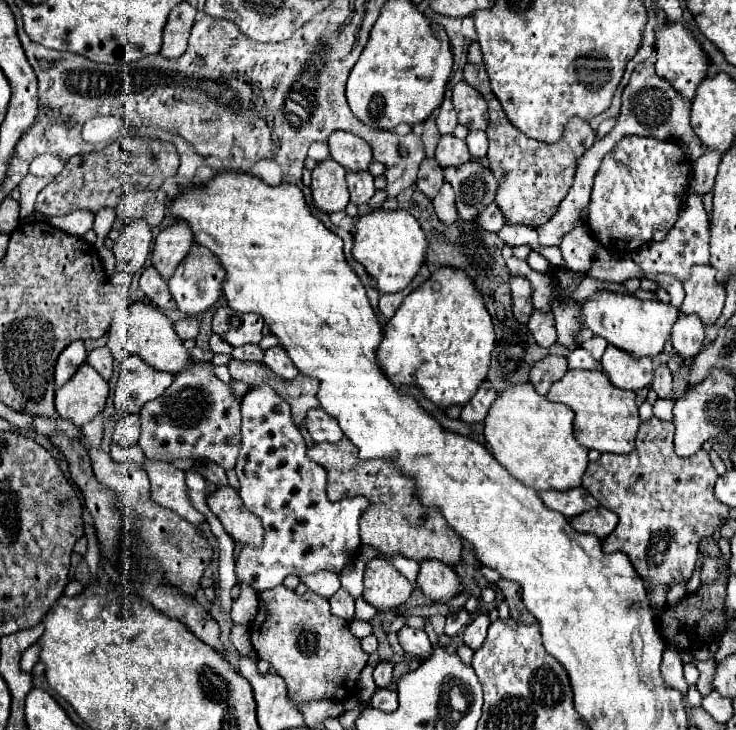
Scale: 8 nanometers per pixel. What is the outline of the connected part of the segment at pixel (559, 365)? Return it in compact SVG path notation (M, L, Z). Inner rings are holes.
M548 355L544 359L540 359L538 363L534 363L532 371L530 371L530 383L534 385L534 389L540 395L546 395L550 385L558 379L562 379L562 375L568 371L568 361L562 355Z

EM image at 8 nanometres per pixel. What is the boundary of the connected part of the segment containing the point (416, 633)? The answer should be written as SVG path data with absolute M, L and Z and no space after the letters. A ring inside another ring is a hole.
M402 627L398 631L398 639L400 639L402 649L414 659L424 661L432 655L432 643L430 643L426 631L420 631L420 629L414 629L414 627Z

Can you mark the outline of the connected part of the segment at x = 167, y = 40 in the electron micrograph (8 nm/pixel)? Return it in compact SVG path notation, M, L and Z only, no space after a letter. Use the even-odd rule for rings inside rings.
M188 1L178 3L170 11L168 23L164 27L164 45L160 49L160 55L168 59L178 59L186 51L190 29L194 25L194 15L196 9Z

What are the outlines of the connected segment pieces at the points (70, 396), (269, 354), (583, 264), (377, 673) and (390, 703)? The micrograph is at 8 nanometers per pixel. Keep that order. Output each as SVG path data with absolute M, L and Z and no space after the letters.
M84 363L70 381L56 389L56 413L62 419L72 421L76 427L82 427L104 409L106 397L108 383L94 367Z
M276 345L272 349L268 349L264 353L264 363L280 377L284 379L294 379L294 375L298 375L298 369L294 367L290 355L282 349L282 345Z
M578 225L570 233L562 235L562 243L558 247L566 261L566 267L584 273L586 267L590 267L590 259L594 257L598 245L600 243L594 239L594 235L590 235L590 229L586 225Z
M380 661L374 667L374 681L378 687L388 687L392 681L392 663L388 661Z
M376 689L376 693L372 695L370 699L370 705L374 709L380 709L380 711L396 711L398 709L398 699L396 699L396 691L392 689Z

